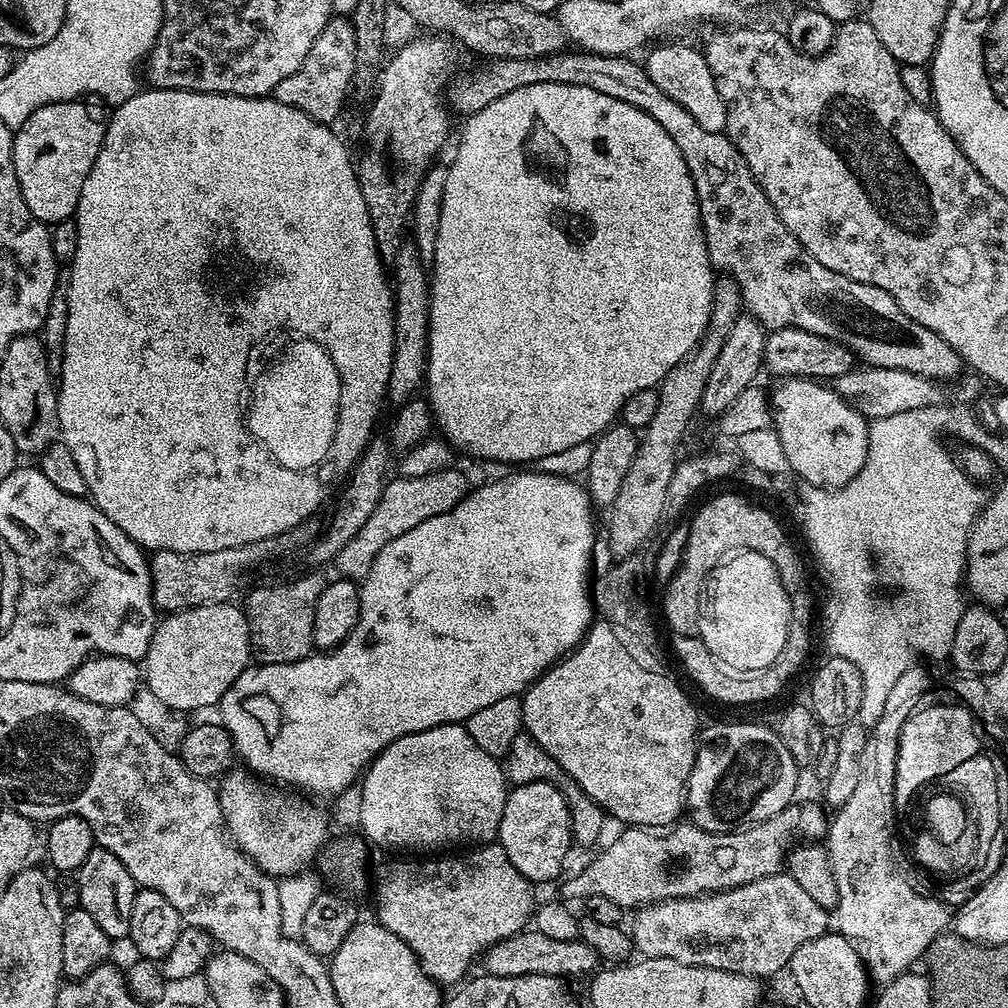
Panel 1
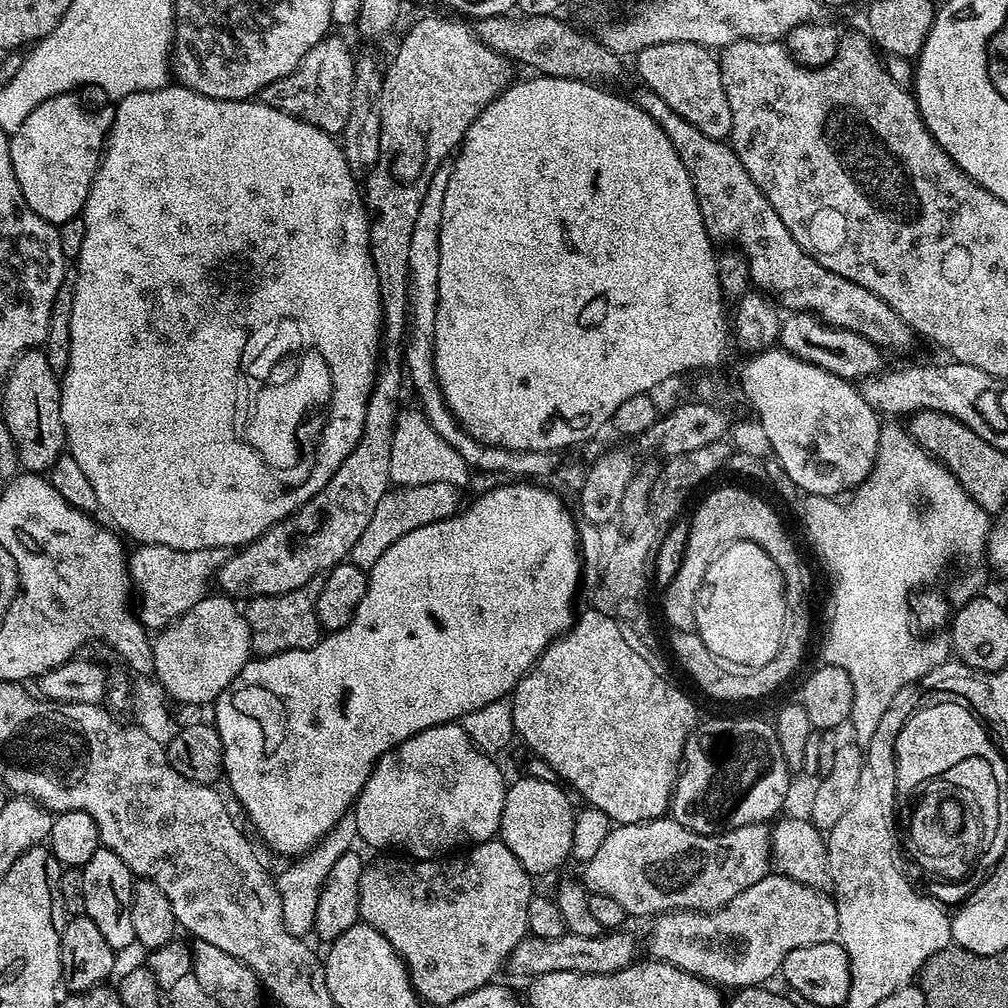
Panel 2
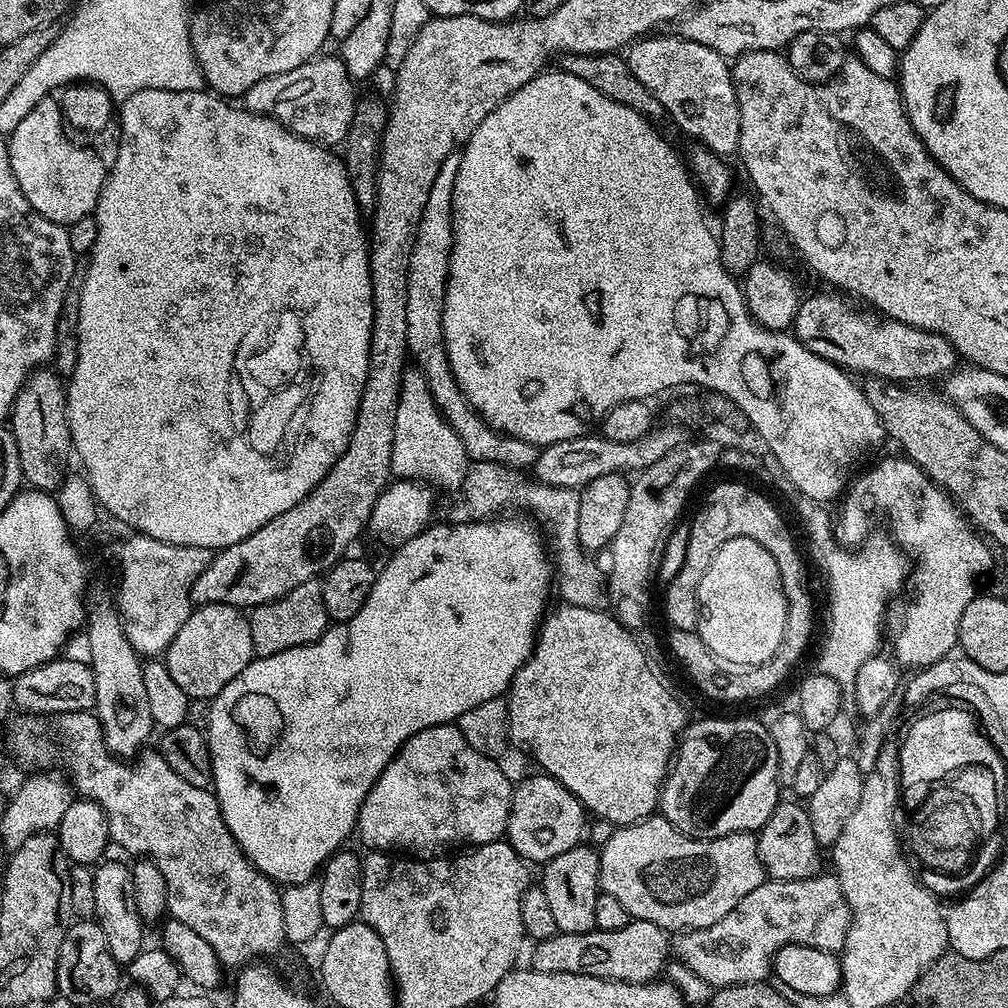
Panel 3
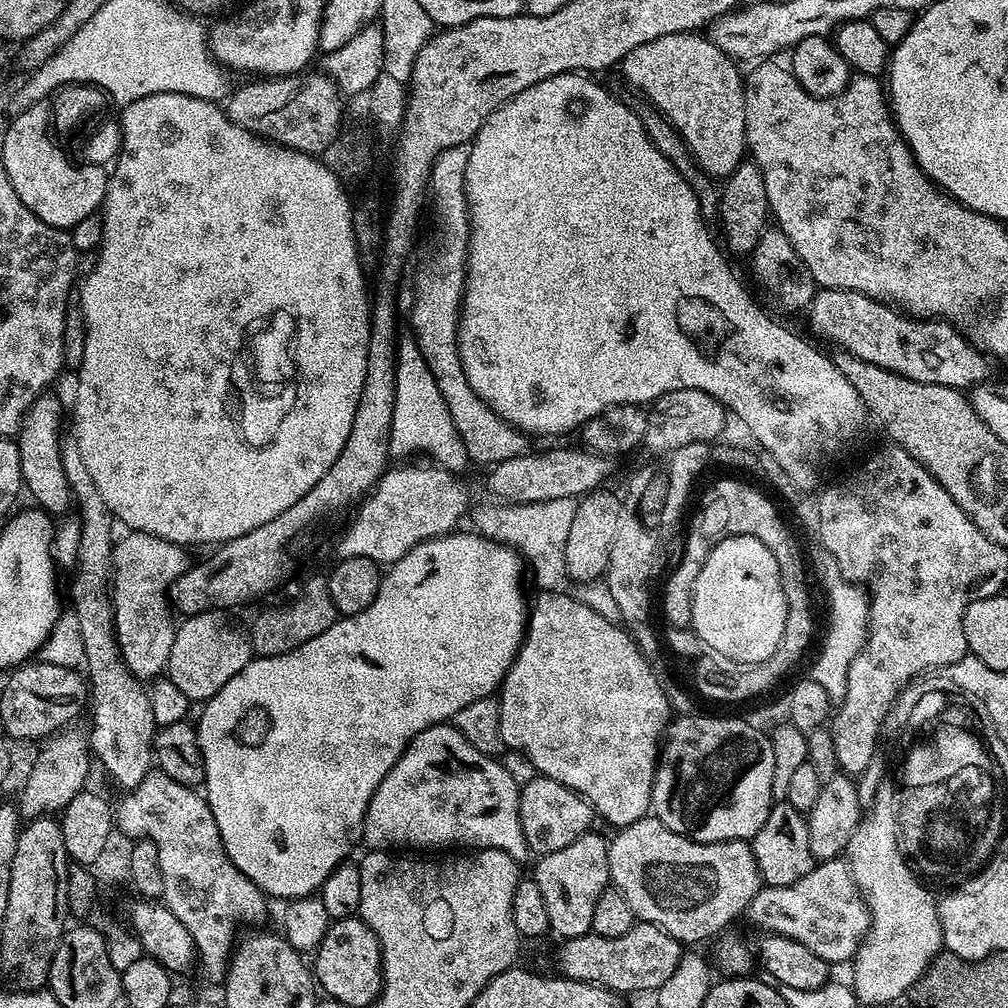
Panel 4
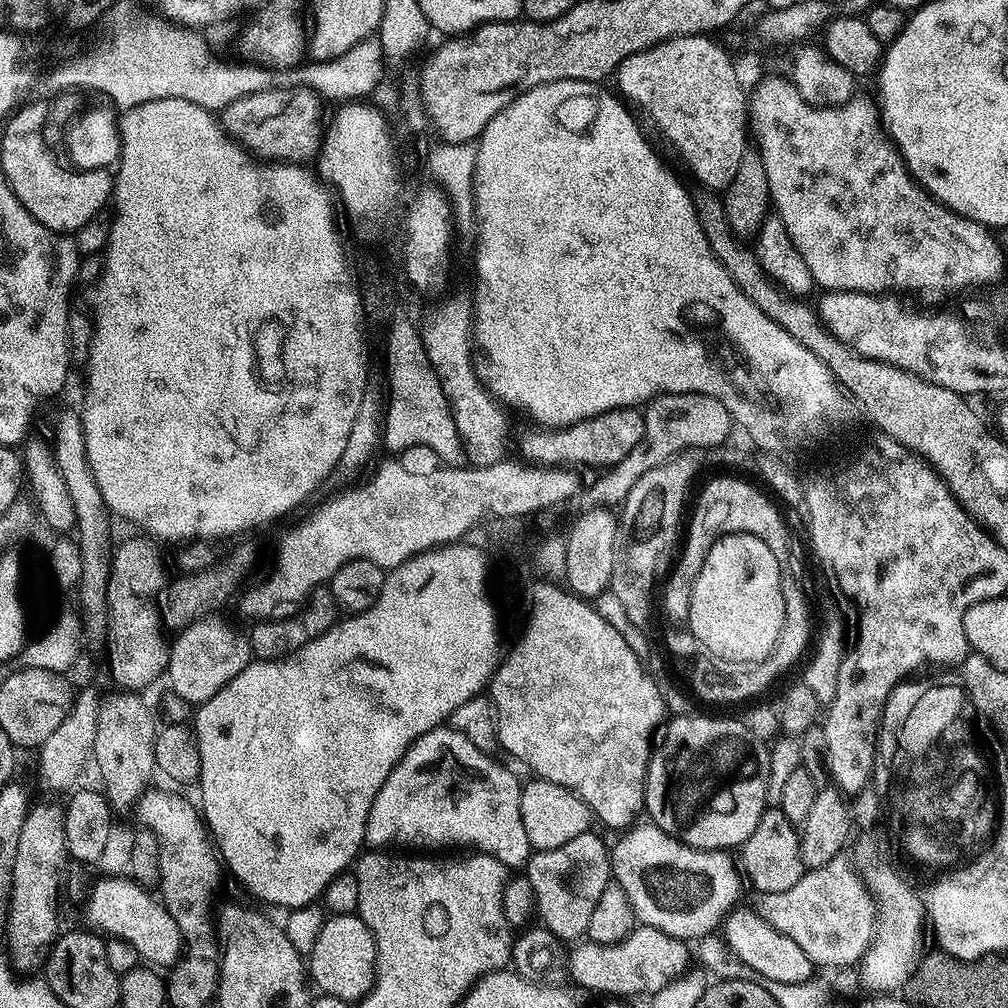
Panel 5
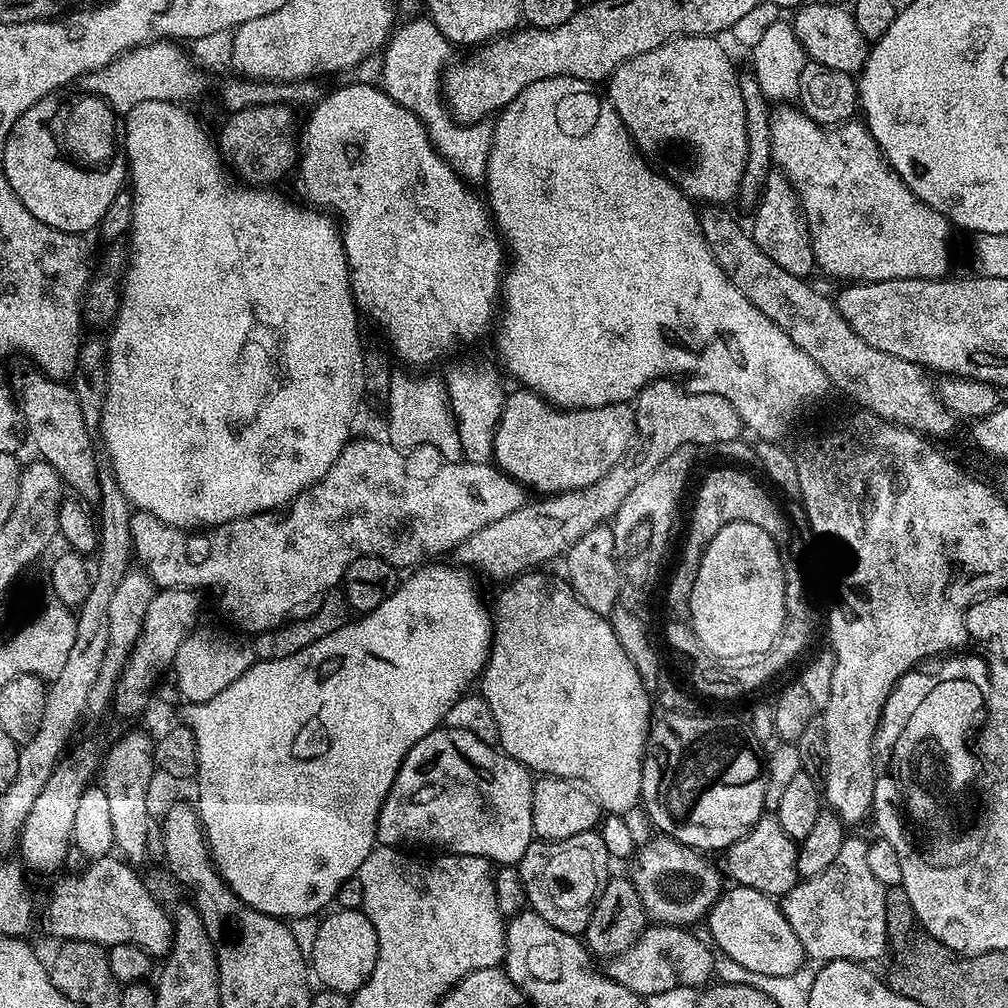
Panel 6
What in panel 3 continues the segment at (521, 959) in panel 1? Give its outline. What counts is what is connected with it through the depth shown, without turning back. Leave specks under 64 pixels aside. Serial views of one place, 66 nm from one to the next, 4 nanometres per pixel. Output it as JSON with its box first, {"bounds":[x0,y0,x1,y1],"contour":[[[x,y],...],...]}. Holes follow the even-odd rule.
{"bounds":[531,919,670,984],"contour":[[[629,919],[622,930],[596,928],[582,934],[557,932],[554,938],[541,940],[532,952],[531,971],[558,974],[590,974],[594,978],[646,984],[665,971],[670,960],[670,936],[654,922]]]}

